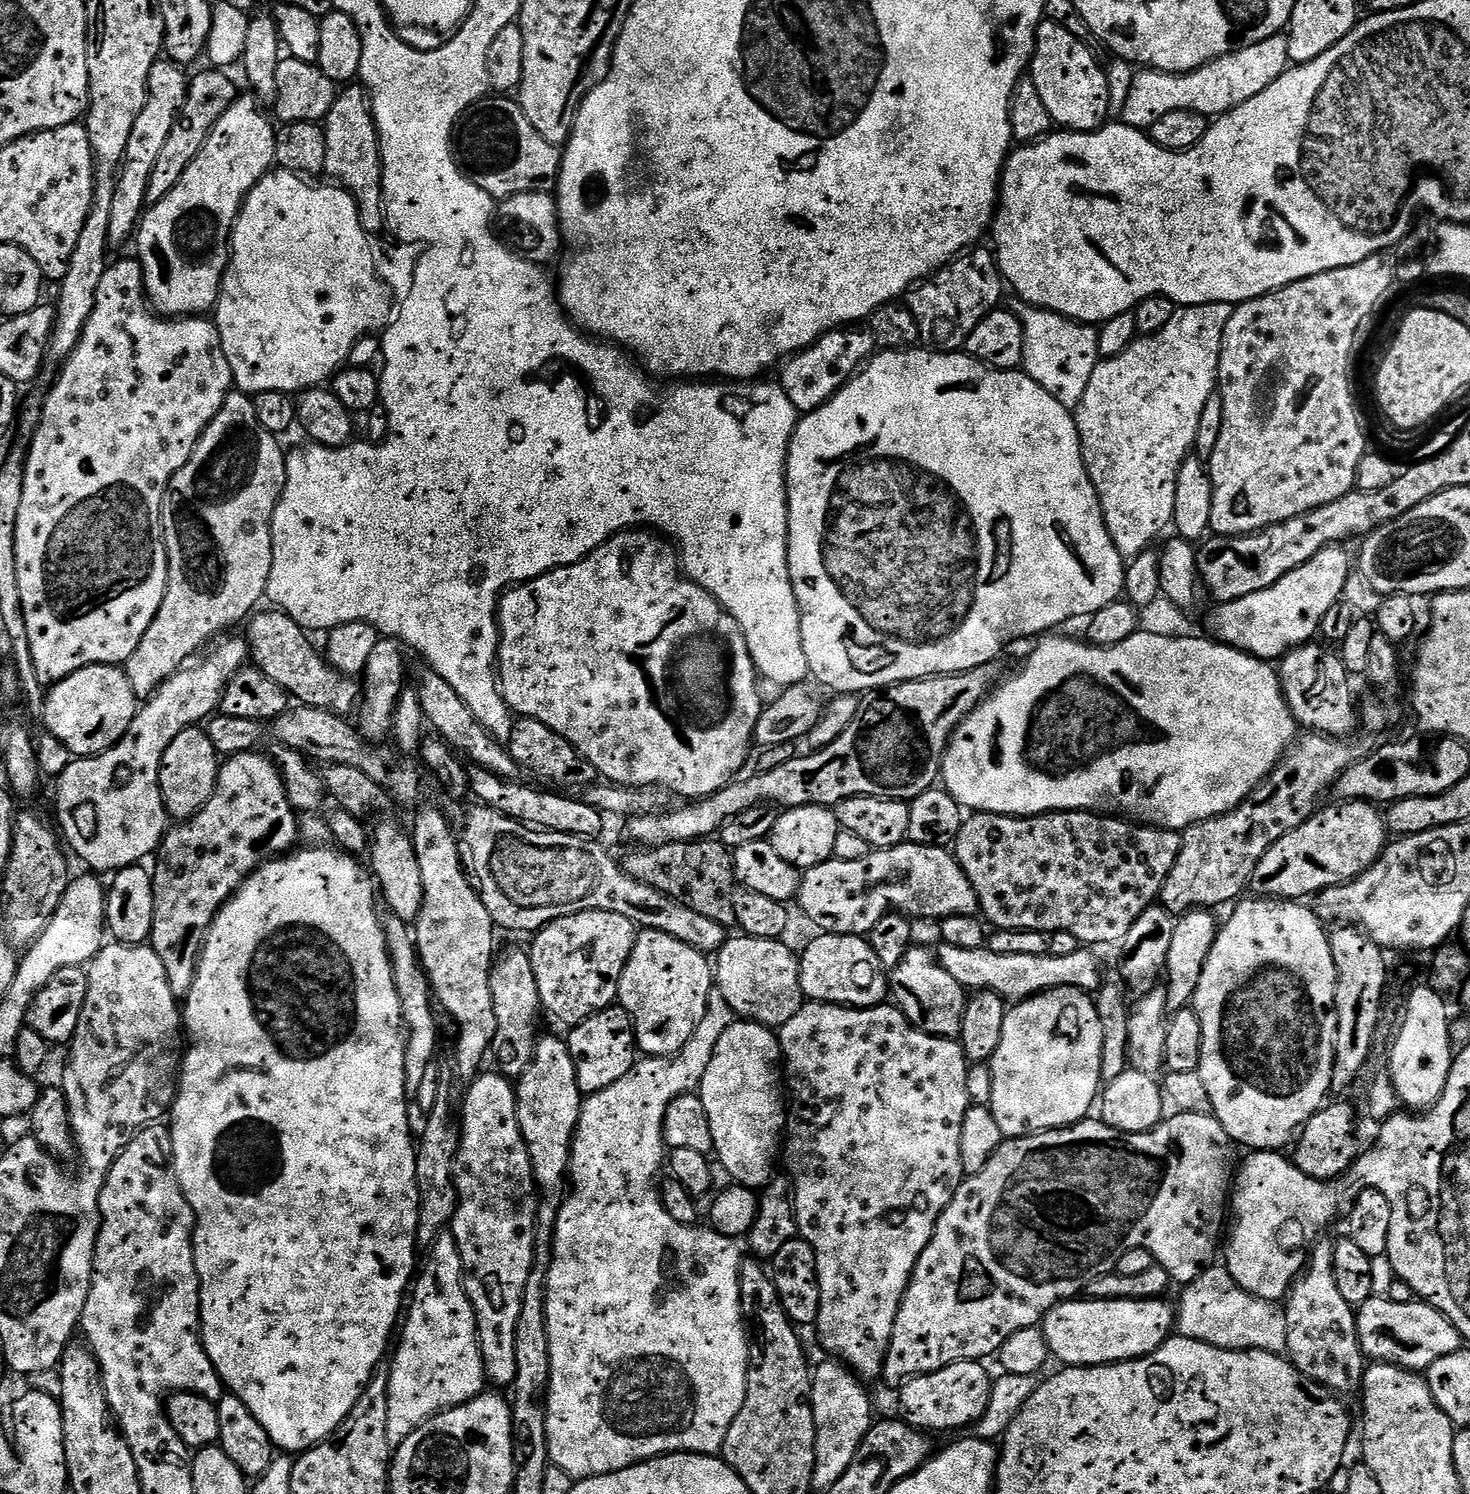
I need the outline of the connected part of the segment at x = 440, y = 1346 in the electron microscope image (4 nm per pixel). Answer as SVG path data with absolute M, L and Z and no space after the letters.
M451 1231L441 1232L427 1252L428 1261L425 1264L423 1261L415 1277L406 1319L388 1368L390 1414L386 1414L386 1434L388 1443L393 1446L410 1438L418 1426L437 1412L465 1404L474 1395L474 1313L464 1289L462 1258Z

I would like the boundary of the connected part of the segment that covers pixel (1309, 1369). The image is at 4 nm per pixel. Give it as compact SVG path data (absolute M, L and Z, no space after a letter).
M1317 1243L1307 1257L1307 1264L1298 1279L1291 1286L1286 1297L1288 1313L1287 1359L1304 1376L1309 1376L1316 1384L1329 1388L1331 1392L1361 1391L1364 1383L1366 1357L1360 1348L1357 1309L1338 1290L1334 1282L1334 1254L1332 1244Z

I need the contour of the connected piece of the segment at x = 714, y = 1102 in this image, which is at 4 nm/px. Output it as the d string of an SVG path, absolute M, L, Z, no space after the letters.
M737 1019L726 1030L726 1034L718 1038L718 1046L714 1046L714 1058L710 1058L710 1066L706 1066L698 1095L702 1106L706 1106L706 1118L710 1118L715 1159L726 1166L735 1183L747 1188L763 1189L773 1179L772 1167L778 1164L778 1153L786 1132L786 1100L780 1097L780 1088L782 1092L782 1057L777 1033L765 1024Z

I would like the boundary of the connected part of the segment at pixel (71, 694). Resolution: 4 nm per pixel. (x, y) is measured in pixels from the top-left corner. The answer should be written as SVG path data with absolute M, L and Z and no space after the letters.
M115 664L86 666L47 689L42 724L47 735L61 740L73 757L99 756L124 739L138 711L138 697L123 667Z

